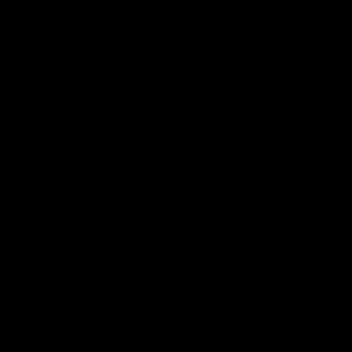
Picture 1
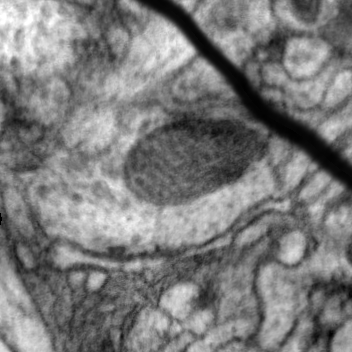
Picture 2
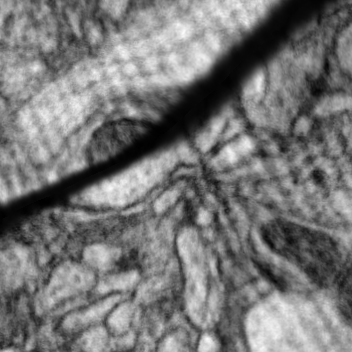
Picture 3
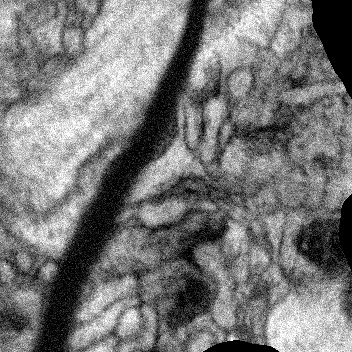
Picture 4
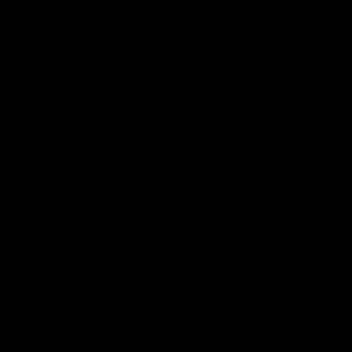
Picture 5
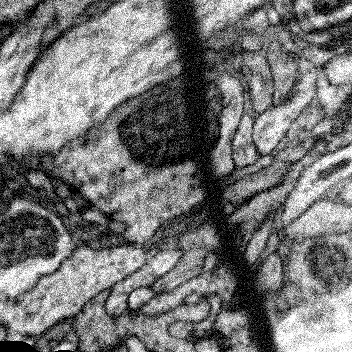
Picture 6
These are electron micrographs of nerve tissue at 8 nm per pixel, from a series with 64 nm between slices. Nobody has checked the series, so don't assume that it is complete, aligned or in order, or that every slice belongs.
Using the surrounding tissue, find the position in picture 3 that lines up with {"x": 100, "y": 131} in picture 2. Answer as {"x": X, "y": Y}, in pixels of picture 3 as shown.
{"x": 74, "y": 111}

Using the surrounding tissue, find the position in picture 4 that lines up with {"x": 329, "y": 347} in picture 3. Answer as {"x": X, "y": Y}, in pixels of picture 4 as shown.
{"x": 340, "y": 344}

